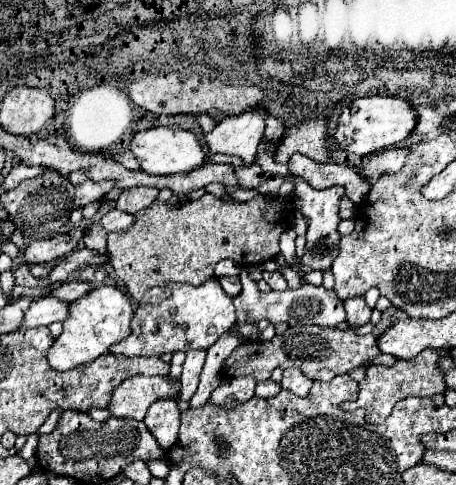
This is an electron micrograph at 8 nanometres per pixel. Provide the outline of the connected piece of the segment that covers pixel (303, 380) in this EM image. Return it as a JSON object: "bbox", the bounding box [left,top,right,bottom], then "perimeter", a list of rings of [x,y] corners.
{"bbox":[280,368,314,396],"perimeter":[[[288,368],[288,370],[284,370],[284,378],[280,384],[282,384],[282,388],[294,392],[296,396],[308,396],[314,382],[302,370]]]}

